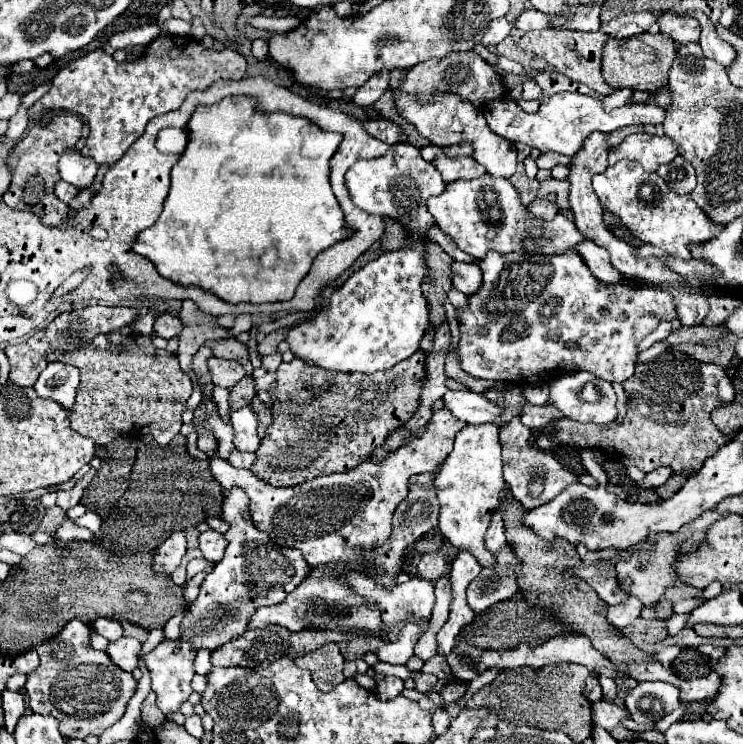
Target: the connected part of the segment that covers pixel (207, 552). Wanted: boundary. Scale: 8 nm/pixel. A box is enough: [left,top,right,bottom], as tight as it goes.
[200,530,226,562]

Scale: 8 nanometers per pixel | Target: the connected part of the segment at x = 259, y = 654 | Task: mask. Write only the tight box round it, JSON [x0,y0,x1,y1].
[212,626,290,668]

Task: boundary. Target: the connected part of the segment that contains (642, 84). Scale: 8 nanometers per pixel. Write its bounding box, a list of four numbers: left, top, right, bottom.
[602,32,676,92]

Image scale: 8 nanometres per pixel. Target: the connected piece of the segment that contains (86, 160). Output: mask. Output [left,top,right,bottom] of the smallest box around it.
[58,148,98,190]

